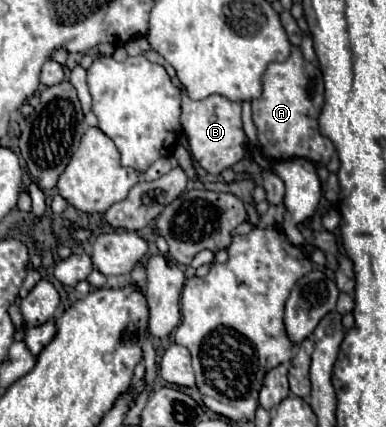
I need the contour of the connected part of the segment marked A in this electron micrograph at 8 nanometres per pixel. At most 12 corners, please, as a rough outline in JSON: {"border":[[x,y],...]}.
{"border":[[299,47],[251,105],[269,159],[329,163],[321,69]]}

